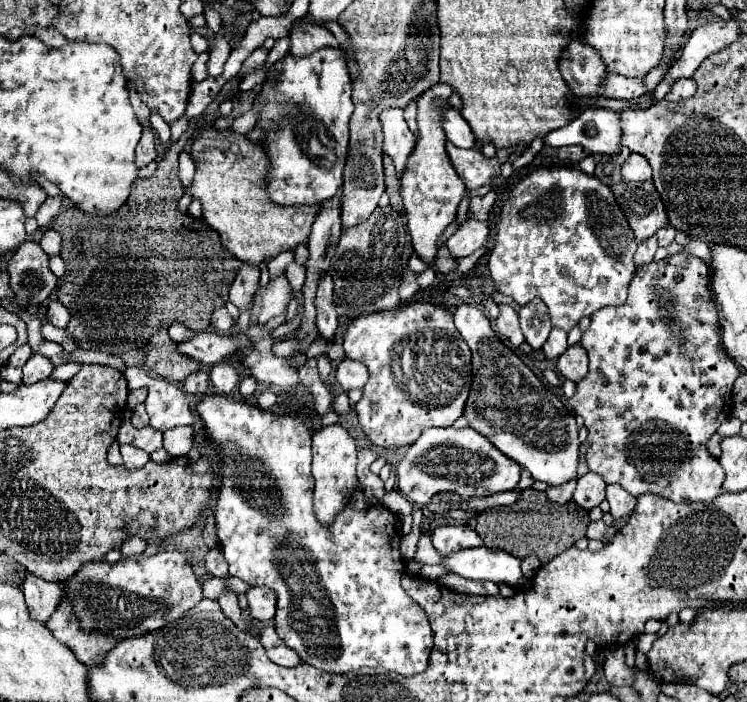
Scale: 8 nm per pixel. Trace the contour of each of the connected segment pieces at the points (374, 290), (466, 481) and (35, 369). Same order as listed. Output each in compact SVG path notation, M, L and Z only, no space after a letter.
M389 205L377 207L367 221L349 229L341 229L341 237L329 269L335 283L333 297L339 317L355 319L363 313L399 307L403 299L399 297L397 287L401 283L403 269L407 267L411 255L413 247L407 233L405 215Z
M431 427L409 447L397 467L397 489L417 505L427 505L435 493L457 493L469 501L473 497L489 497L501 491L511 491L519 483L521 467L505 457L487 437L471 427Z
M33 355L25 365L23 365L23 383L31 385L31 383L37 383L41 379L47 379L51 375L51 369L53 369L53 363L43 357L43 355Z

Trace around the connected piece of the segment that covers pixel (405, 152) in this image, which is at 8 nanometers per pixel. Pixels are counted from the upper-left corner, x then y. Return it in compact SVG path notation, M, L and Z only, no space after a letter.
M385 109L381 113L381 123L383 123L383 151L393 159L397 173L407 165L407 157L413 153L417 135L409 131L405 119L403 119L403 109Z

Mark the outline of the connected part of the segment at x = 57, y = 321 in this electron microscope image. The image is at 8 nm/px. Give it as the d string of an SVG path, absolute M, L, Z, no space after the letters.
M53 301L49 307L47 307L47 313L45 313L47 321L53 325L53 327L59 327L59 329L65 329L71 315L67 313L67 307L63 307L59 301Z

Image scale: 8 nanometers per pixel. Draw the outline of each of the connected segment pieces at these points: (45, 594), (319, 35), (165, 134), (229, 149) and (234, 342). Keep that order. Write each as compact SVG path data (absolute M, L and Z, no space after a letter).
M27 573L27 579L23 583L23 593L25 593L25 603L29 609L29 617L35 621L45 623L55 607L59 605L63 597L63 583L47 583L31 573Z
M295 21L293 29L289 33L291 37L291 55L303 57L315 53L319 47L339 47L339 41L333 37L333 33L321 25L311 25L303 21Z
M151 113L151 127L153 127L153 131L157 133L157 137L161 139L163 145L169 145L169 143L171 143L171 131L169 131L169 125L161 119L161 115Z
M213 127L209 129L201 129L199 137L193 141L193 153L191 153L197 173L191 185L191 193L195 197L201 199L203 203L203 219L219 231L223 245L243 263L249 265L259 265L259 263L267 263L271 259L275 259L279 253L283 251L295 251L297 245L305 243L309 233L311 233L311 225L315 221L315 213L319 213L319 205L323 203L315 203L315 205L307 205L307 207L285 207L285 205L277 205L275 201L271 201L271 197L267 197L265 185L267 185L267 155L265 149L261 145L255 145L251 141L247 141L243 135L239 133L231 133L231 131L215 131Z
M201 331L195 333L185 343L177 343L177 353L183 353L203 365L215 365L223 361L229 353L235 353L237 349L243 349L251 345L251 339L239 334L239 337L231 335L219 335L213 331Z

